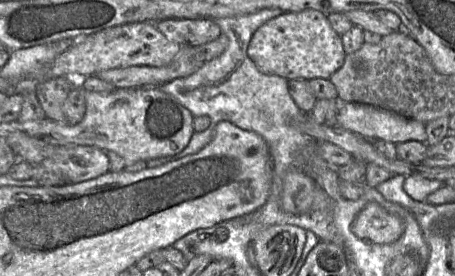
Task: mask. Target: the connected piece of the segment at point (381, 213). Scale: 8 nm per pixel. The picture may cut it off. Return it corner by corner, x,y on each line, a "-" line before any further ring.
376,201
369,202
360,211
353,224
353,232
358,238
381,245
397,241
404,229
404,222

